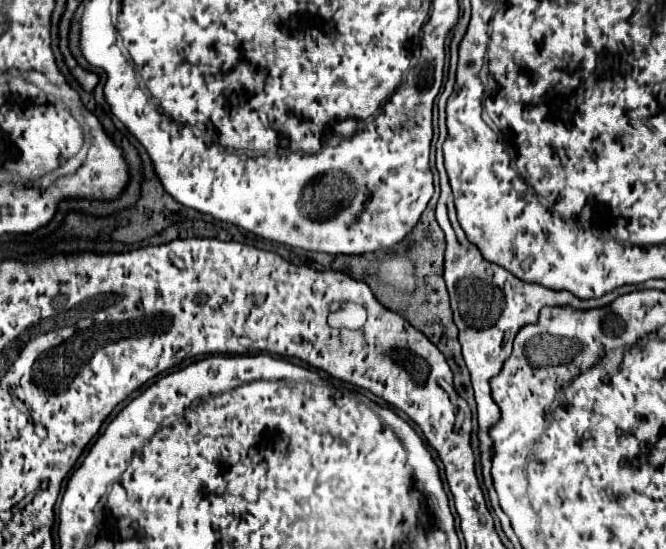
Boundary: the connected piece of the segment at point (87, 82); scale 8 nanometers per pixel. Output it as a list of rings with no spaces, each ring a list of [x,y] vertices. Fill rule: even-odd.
[[[82,67],[72,69],[72,77],[82,85],[84,91],[92,91],[96,87],[96,83],[98,83],[98,75],[94,75],[90,71],[84,71]]]

